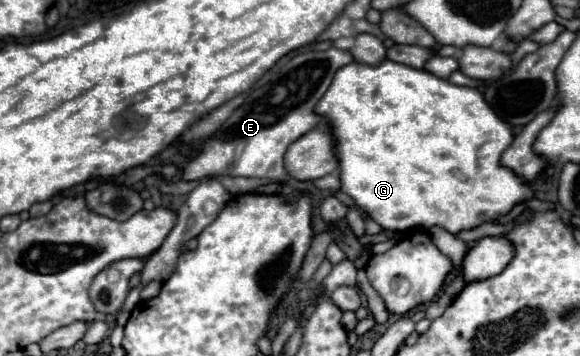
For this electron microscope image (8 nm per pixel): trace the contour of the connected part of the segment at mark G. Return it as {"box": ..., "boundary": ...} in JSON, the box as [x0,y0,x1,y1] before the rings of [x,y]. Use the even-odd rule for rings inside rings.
{"box":[316,59,536,233],"boundary":[[[390,59],[382,61],[376,67],[362,65],[362,63],[350,63],[336,73],[330,89],[316,105],[316,113],[320,113],[332,125],[332,133],[336,139],[336,153],[338,153],[340,171],[342,171],[340,173],[342,191],[346,195],[350,195],[358,207],[362,207],[378,225],[382,225],[388,231],[414,233],[414,231],[428,231],[432,227],[442,227],[450,233],[460,233],[464,229],[474,229],[474,227],[480,227],[482,223],[494,221],[496,217],[508,215],[518,203],[526,203],[526,201],[534,199],[534,195],[536,195],[532,185],[524,185],[524,181],[520,181],[520,177],[512,177],[512,173],[508,173],[508,169],[504,169],[504,165],[500,165],[500,153],[504,153],[504,149],[508,149],[508,145],[512,143],[512,137],[514,137],[512,125],[504,125],[504,121],[500,121],[500,117],[496,117],[496,113],[492,113],[492,109],[488,109],[488,103],[484,101],[484,97],[478,89],[458,87],[458,85],[450,83],[448,79],[440,79],[424,69],[412,69],[408,65],[400,65]]]}

